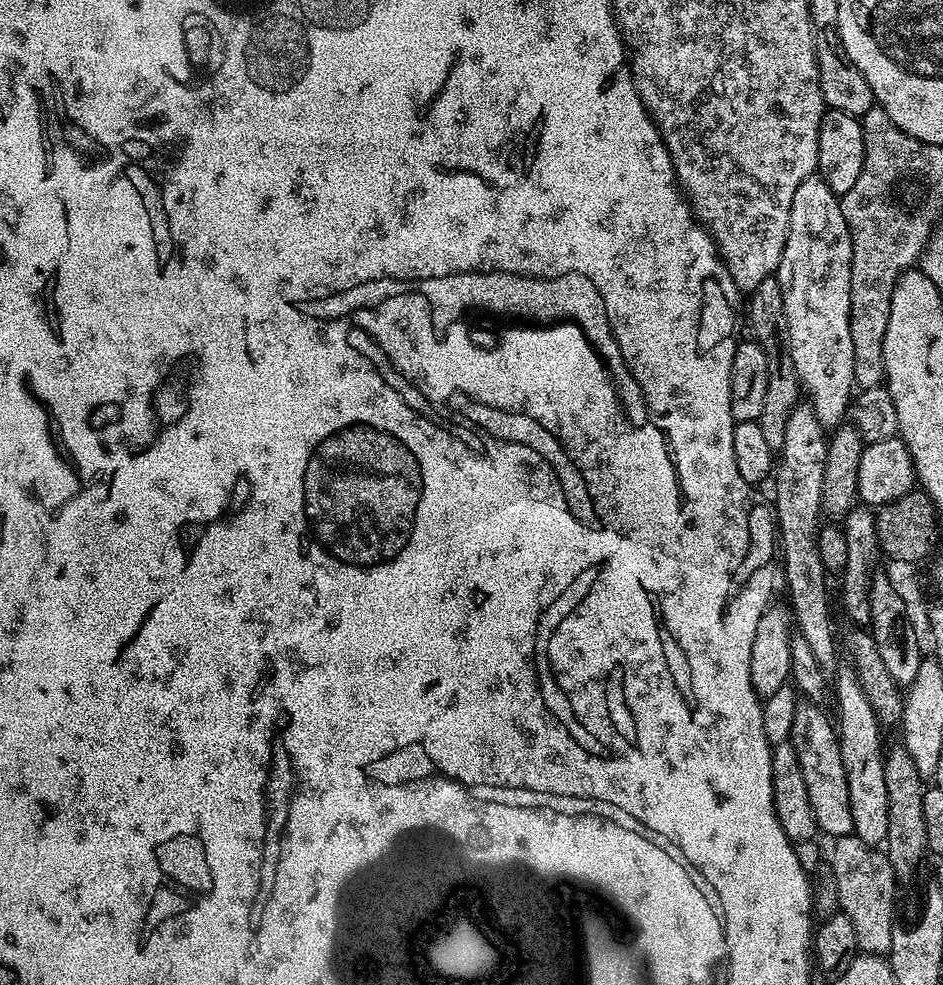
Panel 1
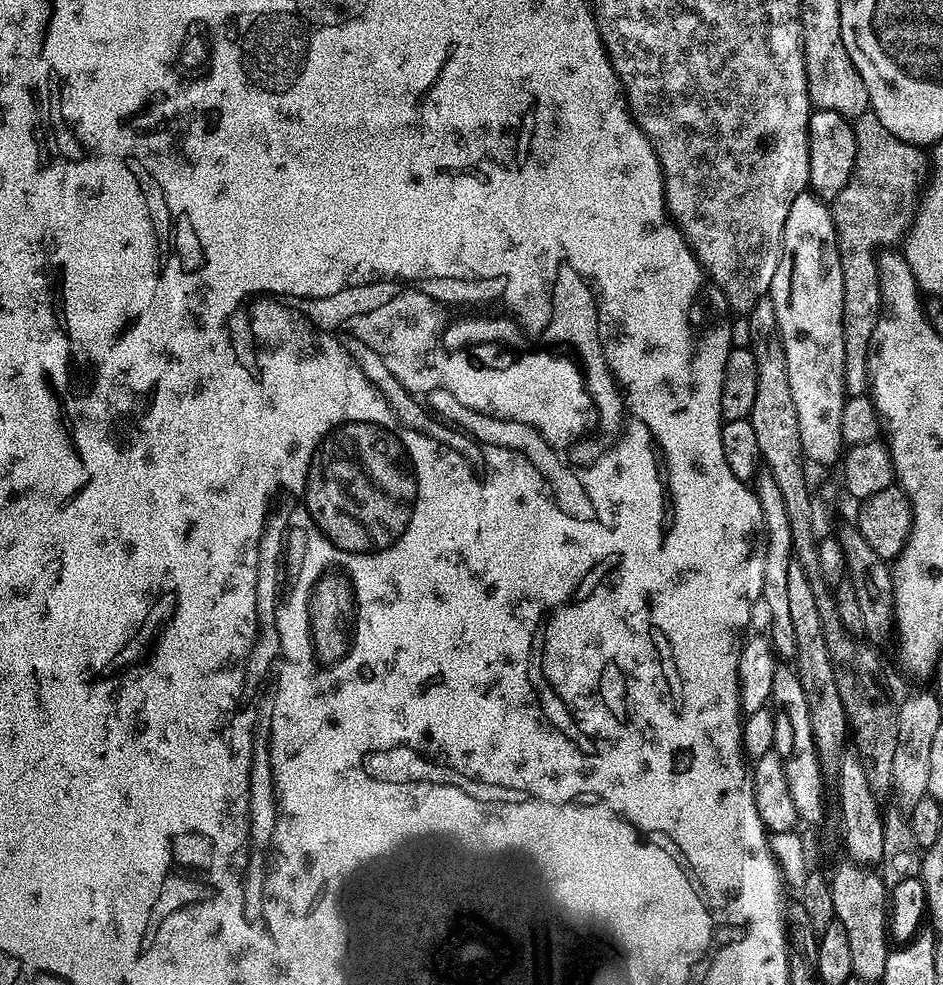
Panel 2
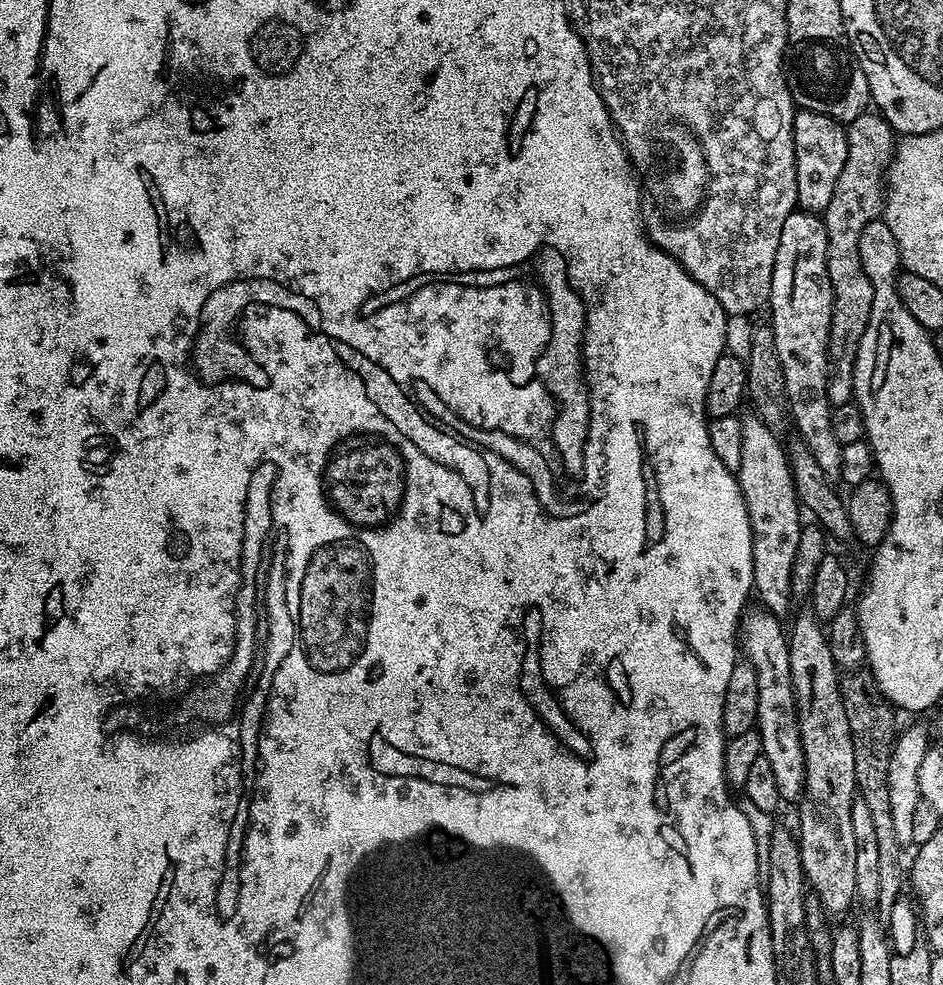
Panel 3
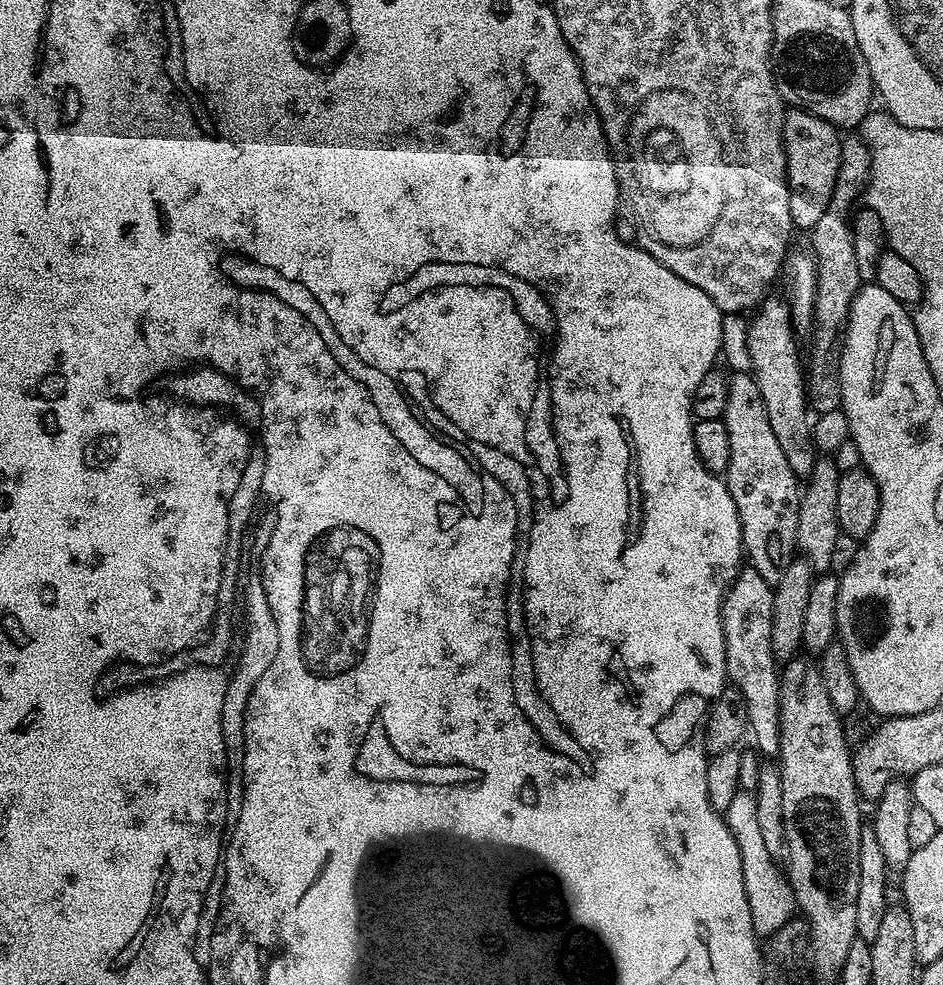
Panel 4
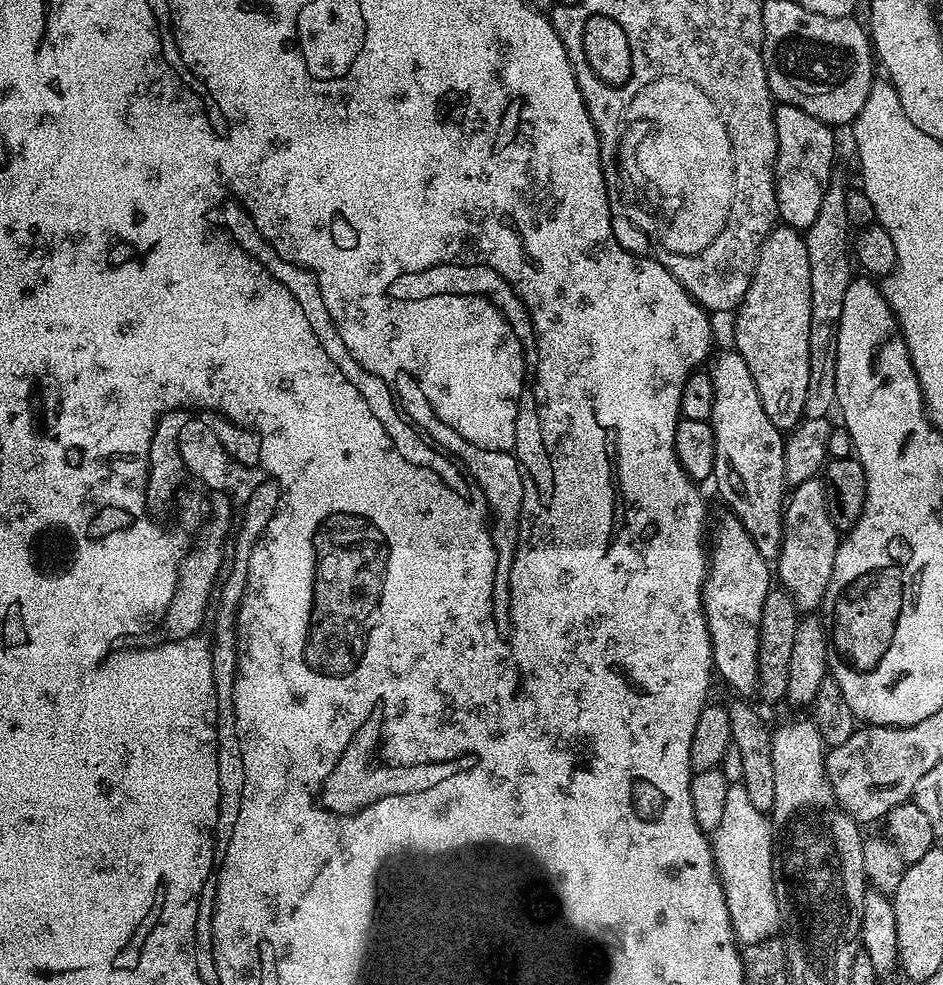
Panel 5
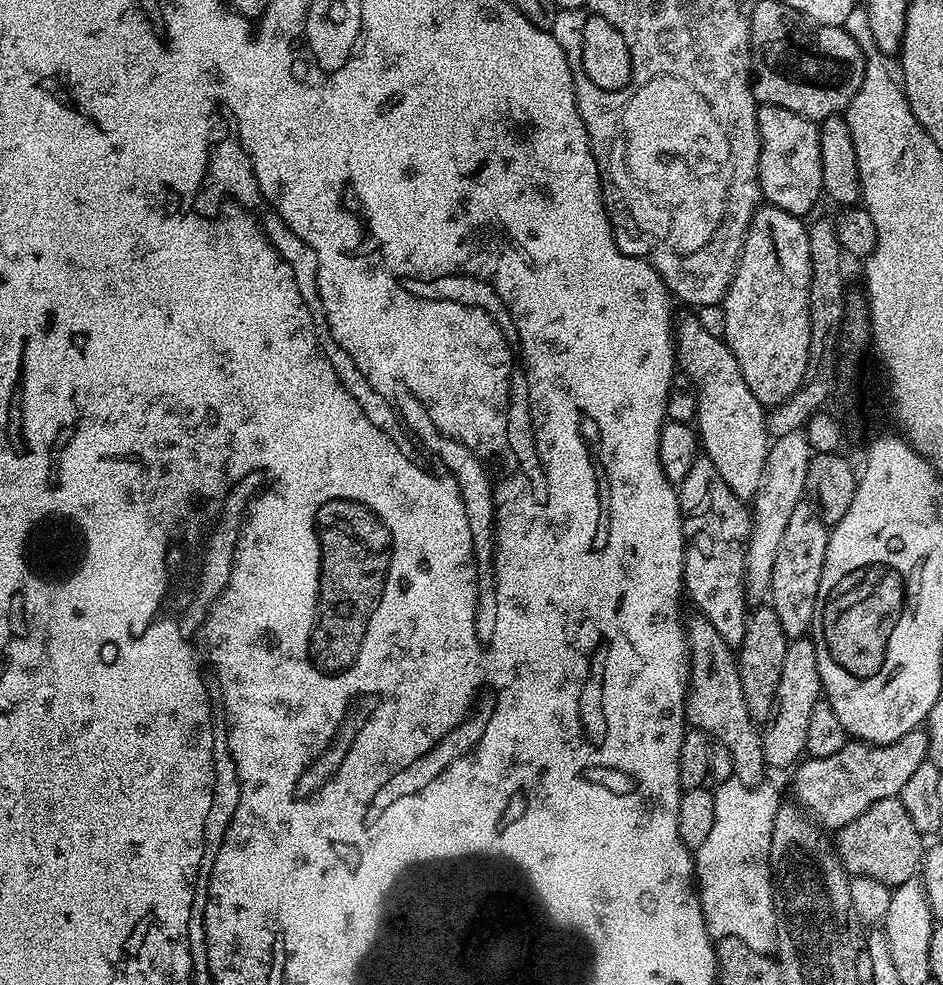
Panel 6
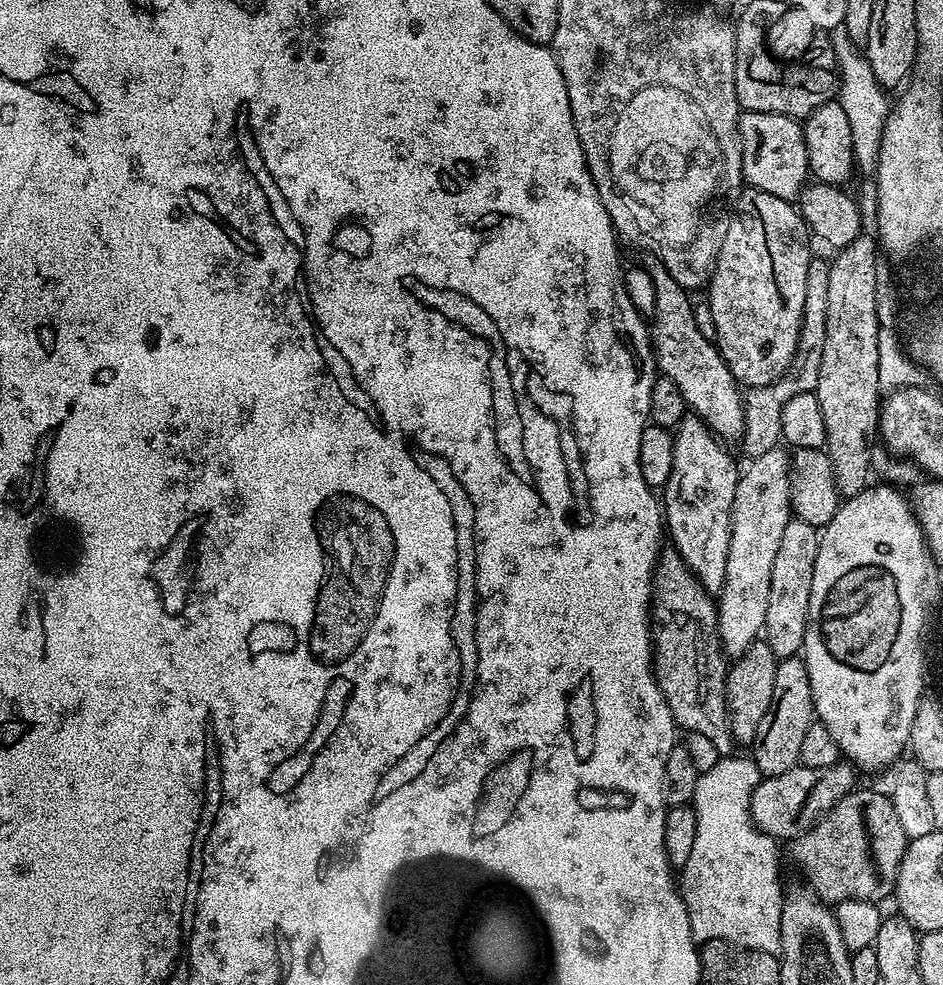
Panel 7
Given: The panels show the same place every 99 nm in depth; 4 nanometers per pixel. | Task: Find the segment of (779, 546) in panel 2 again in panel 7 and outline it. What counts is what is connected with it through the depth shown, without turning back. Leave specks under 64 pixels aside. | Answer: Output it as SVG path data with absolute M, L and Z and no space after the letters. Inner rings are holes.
M663 266L652 272L652 284L656 287L656 304L660 307L660 324L652 324L650 335L652 350L656 353L659 375L670 378L682 390L689 409L721 441L739 441L744 435L744 397L741 385L736 383L730 366L722 358L720 349L709 334L698 331L698 309L692 305L689 289L678 286Z

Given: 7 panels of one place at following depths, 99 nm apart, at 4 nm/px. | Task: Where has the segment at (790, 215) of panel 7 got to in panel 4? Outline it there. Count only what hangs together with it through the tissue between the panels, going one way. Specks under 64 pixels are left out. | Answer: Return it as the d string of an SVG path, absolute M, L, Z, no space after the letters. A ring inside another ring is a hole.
M765 299L755 309L756 317L748 328L748 360L752 363L750 372L758 382L758 390L762 390L762 402L766 402L766 414L786 463L797 478L807 478L812 475L816 465L818 449L812 443L813 425L810 423L806 391L806 368L803 363L800 365L800 348L796 345L798 333L792 327L787 299L772 299Z

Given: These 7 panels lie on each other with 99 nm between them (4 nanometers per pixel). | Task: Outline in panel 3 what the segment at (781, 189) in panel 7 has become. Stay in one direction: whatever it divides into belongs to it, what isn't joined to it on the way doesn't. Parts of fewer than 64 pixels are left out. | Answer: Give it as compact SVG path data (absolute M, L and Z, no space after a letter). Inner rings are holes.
M801 108L792 123L792 137L798 182L797 205L805 212L823 214L826 206L830 206L830 197L834 194L838 174L842 174L842 166L846 166L848 134L845 125L826 114Z

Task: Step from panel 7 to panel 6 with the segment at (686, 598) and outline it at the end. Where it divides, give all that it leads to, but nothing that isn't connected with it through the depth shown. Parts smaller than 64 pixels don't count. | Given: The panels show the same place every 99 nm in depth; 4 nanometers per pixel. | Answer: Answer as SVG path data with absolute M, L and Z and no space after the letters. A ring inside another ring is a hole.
M696 618L686 628L690 649L690 675L688 677L688 699L686 720L693 728L701 728L717 745L728 751L732 759L735 779L746 786L757 788L765 783L766 765L762 742L764 737L750 710L746 710L746 698L742 698L742 678L737 653L733 645L727 644L703 618Z

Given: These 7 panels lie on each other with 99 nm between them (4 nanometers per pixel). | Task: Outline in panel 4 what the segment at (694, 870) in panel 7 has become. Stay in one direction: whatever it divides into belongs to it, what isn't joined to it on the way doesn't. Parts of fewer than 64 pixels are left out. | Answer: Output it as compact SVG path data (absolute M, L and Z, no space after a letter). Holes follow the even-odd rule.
M736 792L726 813L728 829L734 834L738 842L738 850L742 854L742 878L746 886L746 898L750 902L750 918L754 922L757 937L772 936L786 922L793 919L797 911L796 899L792 896L792 888L785 877L776 869L777 857L766 850L764 839L758 827L758 806L756 797L751 792Z

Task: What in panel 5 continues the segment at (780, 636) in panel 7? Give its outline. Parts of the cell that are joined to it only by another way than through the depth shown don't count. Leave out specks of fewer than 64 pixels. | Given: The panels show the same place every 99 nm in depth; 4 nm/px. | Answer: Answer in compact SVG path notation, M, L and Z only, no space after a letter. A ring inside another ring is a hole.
M817 478L795 485L786 496L784 541L780 556L774 561L774 572L801 614L815 613L823 605L830 574L834 574L834 554L838 554L842 539L840 529L834 526L834 518L830 518L829 491L827 483Z

